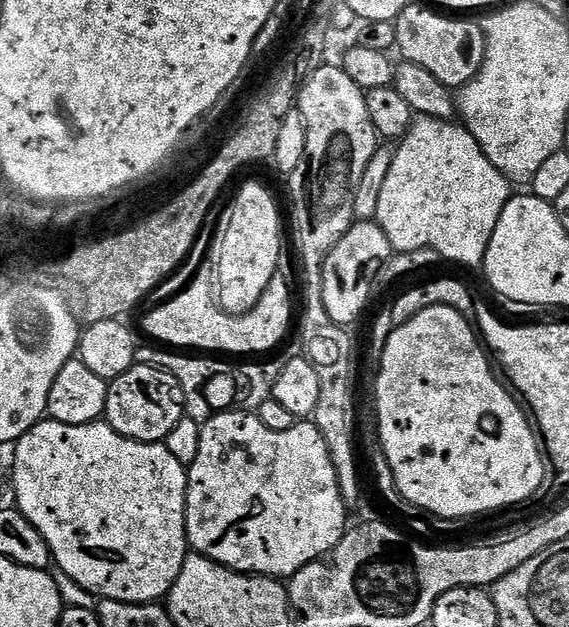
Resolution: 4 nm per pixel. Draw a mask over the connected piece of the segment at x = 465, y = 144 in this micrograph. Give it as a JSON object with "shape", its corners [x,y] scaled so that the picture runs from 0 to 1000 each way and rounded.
{"shape":[[[736,183],[724,191],[722,204],[699,226],[694,238],[694,252],[684,266],[684,279],[677,279],[677,292],[670,298],[670,317],[663,317],[663,337],[659,338],[657,351],[677,368],[677,375],[694,404],[717,404],[735,397],[764,397],[772,402],[773,411],[780,418],[801,416],[807,423],[835,423],[835,426],[842,426],[849,421],[849,408],[859,394],[859,381],[866,381],[866,368],[873,362],[873,349],[880,349],[880,337],[888,330],[888,324],[896,321],[902,313],[902,303],[898,301],[902,301],[900,290],[893,289],[889,279],[880,273],[873,273],[873,266],[866,266],[866,260],[859,260],[852,241],[845,241],[845,234],[838,228],[838,222],[831,222],[831,215],[812,196]]]}

